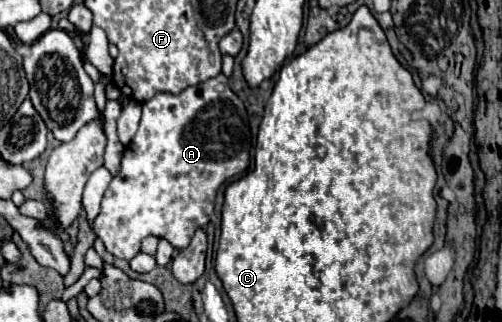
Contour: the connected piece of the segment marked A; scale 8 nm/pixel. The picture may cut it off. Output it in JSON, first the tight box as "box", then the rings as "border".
{"box":[95,73,251,261],"border":[[[221,73],[195,87],[187,87],[179,95],[159,93],[143,103],[143,117],[139,131],[127,145],[121,171],[111,181],[101,201],[101,213],[95,219],[95,233],[103,239],[109,253],[131,261],[141,247],[143,237],[165,237],[173,247],[189,245],[193,233],[209,223],[219,185],[249,167],[251,131],[243,101],[231,91],[229,79]]]}

